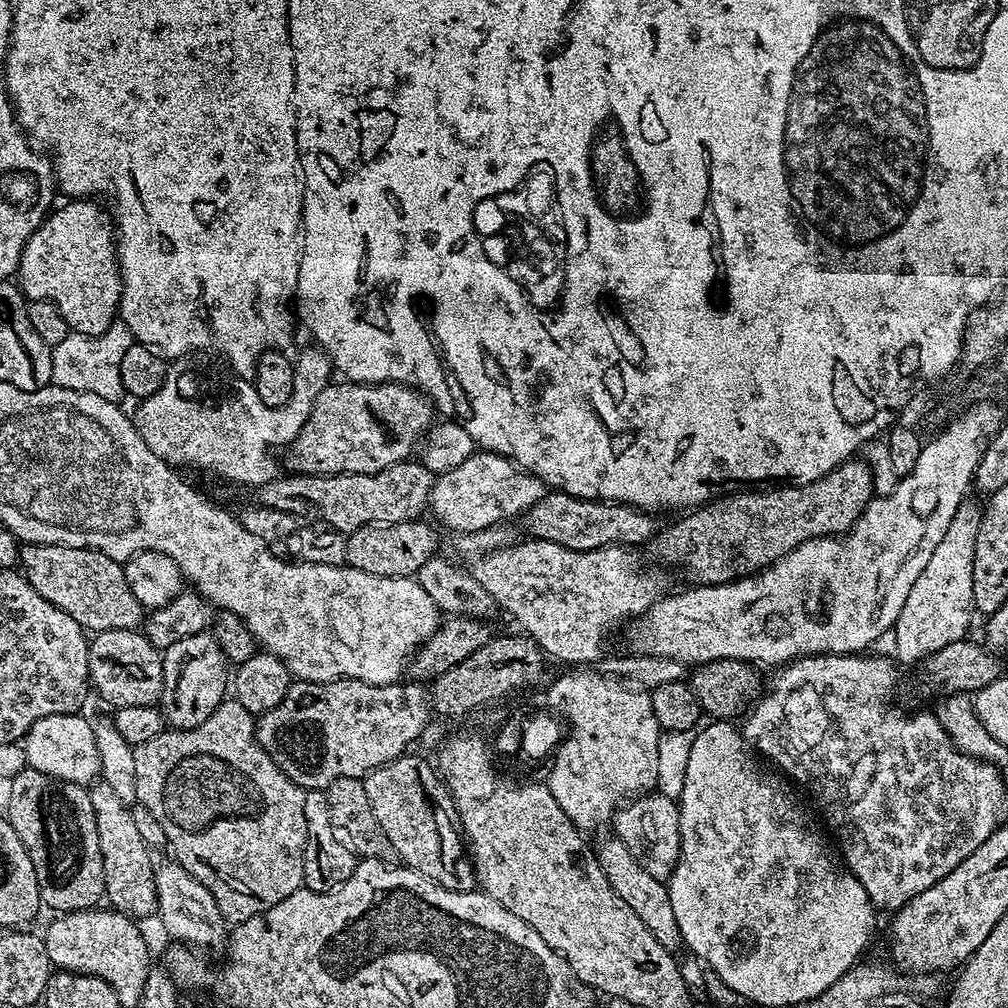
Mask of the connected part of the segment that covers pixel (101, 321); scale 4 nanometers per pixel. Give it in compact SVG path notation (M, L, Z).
M76 198L64 203L68 204L62 205L60 209L57 207L44 221L37 224L34 234L30 234L22 250L18 269L18 287L29 301L45 300L56 306L58 314L66 318L71 331L87 336L97 336L106 331L117 319L122 281L117 261L107 260L103 250L92 245L92 236L113 235L114 220L109 213L107 216L96 205L99 203L95 199Z

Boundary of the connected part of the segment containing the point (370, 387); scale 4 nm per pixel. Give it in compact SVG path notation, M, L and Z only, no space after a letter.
M330 382L312 404L303 429L290 445L289 469L311 476L374 474L407 461L434 422L431 400L408 385L338 382Z

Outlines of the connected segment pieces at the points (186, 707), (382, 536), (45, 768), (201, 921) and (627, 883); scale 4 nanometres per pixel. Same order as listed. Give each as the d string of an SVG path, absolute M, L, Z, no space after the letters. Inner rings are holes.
M207 631L192 634L190 637L181 638L169 648L163 649L164 658L164 689L158 701L158 707L166 721L167 727L172 730L197 728L214 714L218 705L223 704L226 693L230 688L230 661L224 657L224 652L218 646L216 637Z
M417 518L397 524L367 524L347 533L347 563L366 574L415 577L417 570L438 552L436 532L426 521Z
M54 714L42 718L22 741L27 767L45 772L56 780L71 784L91 785L100 776L98 746L92 729L93 721L84 714Z
M175 862L159 865L156 868L156 889L159 898L158 917L160 916L161 922L164 923L165 930L176 939L173 941L184 946L191 946L196 950L225 947L226 921L220 915L210 890L206 890L206 886L202 886L202 882L195 880L182 865Z
M609 838L601 848L595 849L595 854L602 866L602 874L606 874L606 882L610 882L610 886L614 886L614 894L618 894L618 898L622 898L622 902L626 902L626 906L642 918L642 926L646 926L646 930L650 930L650 934L654 934L664 948L679 949L682 941L678 918L674 918L674 906L670 906L667 883L646 874L646 870L638 866L638 858L634 858L634 854L630 854L630 850L626 850L624 843L618 839Z

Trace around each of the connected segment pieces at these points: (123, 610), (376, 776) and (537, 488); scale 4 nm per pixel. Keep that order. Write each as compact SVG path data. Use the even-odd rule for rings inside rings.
M24 544L19 549L18 560L21 565L24 563L23 575L34 586L34 590L38 590L42 598L58 606L58 610L66 610L66 614L70 614L70 618L74 618L74 622L78 622L89 633L119 628L136 630L143 625L146 610L140 605L138 598L134 598L130 584L126 582L124 564L121 561L95 552L93 548L75 548L61 544Z
M405 754L389 764L378 766L373 772L363 777L366 798L370 798L370 806L374 810L374 818L378 826L394 842L394 850L397 857L407 867L421 872L426 878L430 878L435 884L441 884L447 888L456 888L460 892L471 892L477 887L476 873L471 859L466 856L466 840L457 824L456 803L448 792L448 786L438 775L437 769L432 768L420 756Z
M478 450L466 458L462 466L439 473L433 479L430 512L459 534L471 534L482 532L485 528L495 528L501 521L508 522L511 516L523 517L530 506L534 506L545 495L546 485L536 476L531 476L505 456Z

